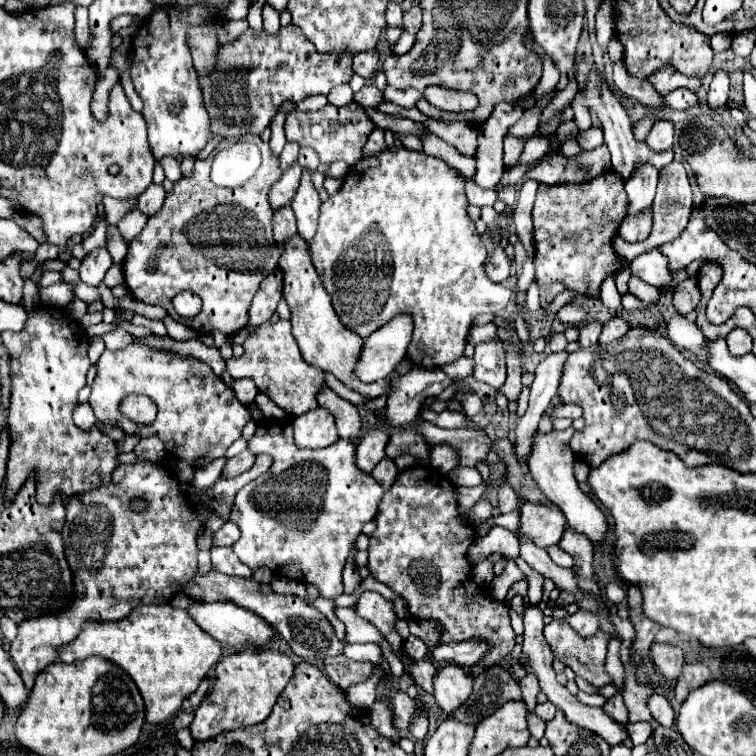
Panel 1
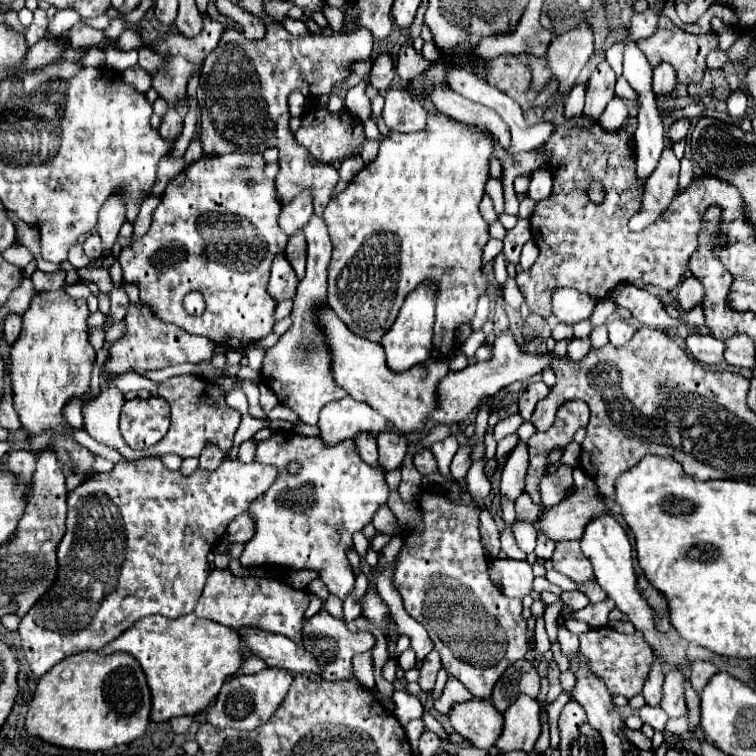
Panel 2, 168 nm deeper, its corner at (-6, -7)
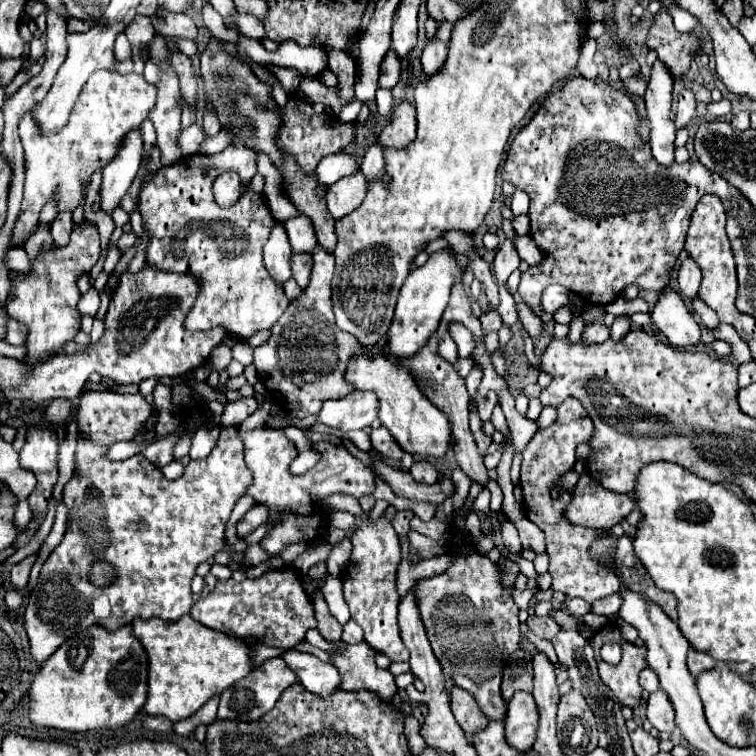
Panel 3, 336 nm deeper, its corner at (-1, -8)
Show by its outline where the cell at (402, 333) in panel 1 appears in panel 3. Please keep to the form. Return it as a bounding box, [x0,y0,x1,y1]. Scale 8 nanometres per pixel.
[387,251,465,357]

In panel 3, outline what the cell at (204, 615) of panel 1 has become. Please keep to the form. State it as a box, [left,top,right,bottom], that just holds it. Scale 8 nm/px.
[283,649,341,697]

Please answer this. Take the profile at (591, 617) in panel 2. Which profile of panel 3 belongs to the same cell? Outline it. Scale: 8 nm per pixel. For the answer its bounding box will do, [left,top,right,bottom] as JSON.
[593,593,621,615]

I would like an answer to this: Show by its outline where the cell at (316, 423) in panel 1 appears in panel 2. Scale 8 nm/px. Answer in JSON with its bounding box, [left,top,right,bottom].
[318,396,386,448]

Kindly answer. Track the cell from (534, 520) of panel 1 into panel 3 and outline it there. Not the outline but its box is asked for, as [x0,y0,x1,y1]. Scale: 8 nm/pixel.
[565,475,637,529]

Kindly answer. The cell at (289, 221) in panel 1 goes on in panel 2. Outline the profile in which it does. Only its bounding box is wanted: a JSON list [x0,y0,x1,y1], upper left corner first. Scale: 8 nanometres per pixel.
[284,232,306,280]

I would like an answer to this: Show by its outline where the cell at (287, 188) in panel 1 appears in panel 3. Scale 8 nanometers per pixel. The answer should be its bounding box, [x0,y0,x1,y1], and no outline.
[285,215,317,253]

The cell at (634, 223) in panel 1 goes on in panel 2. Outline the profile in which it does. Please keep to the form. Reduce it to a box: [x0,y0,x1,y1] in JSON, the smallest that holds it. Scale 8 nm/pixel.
[630,148,680,232]

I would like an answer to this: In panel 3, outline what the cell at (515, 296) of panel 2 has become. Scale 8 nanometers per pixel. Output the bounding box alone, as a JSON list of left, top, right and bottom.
[517,303,543,341]

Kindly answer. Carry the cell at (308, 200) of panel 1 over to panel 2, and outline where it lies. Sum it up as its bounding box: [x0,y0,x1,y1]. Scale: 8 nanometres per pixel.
[262,216,346,424]

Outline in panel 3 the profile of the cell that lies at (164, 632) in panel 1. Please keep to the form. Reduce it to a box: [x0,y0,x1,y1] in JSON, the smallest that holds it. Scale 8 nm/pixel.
[131,615,253,723]

